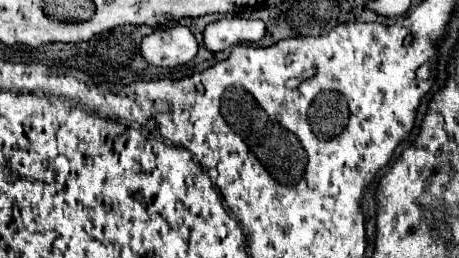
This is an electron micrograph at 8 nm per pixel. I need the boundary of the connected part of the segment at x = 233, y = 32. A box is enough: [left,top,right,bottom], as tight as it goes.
[203,16,265,52]

